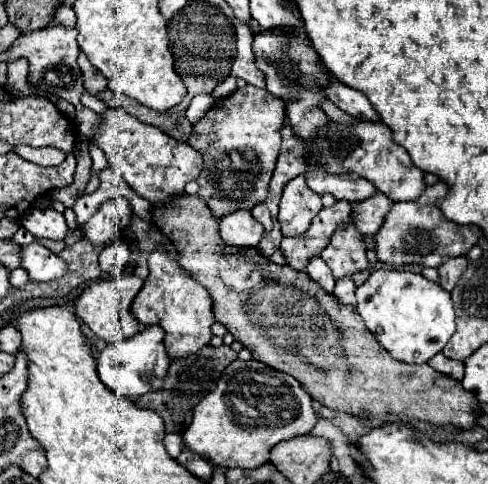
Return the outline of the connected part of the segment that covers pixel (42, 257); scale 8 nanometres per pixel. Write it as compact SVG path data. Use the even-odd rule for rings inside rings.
M38 241L22 245L20 267L28 273L32 281L52 281L56 277L62 277L68 271L66 263L58 255L50 253Z

